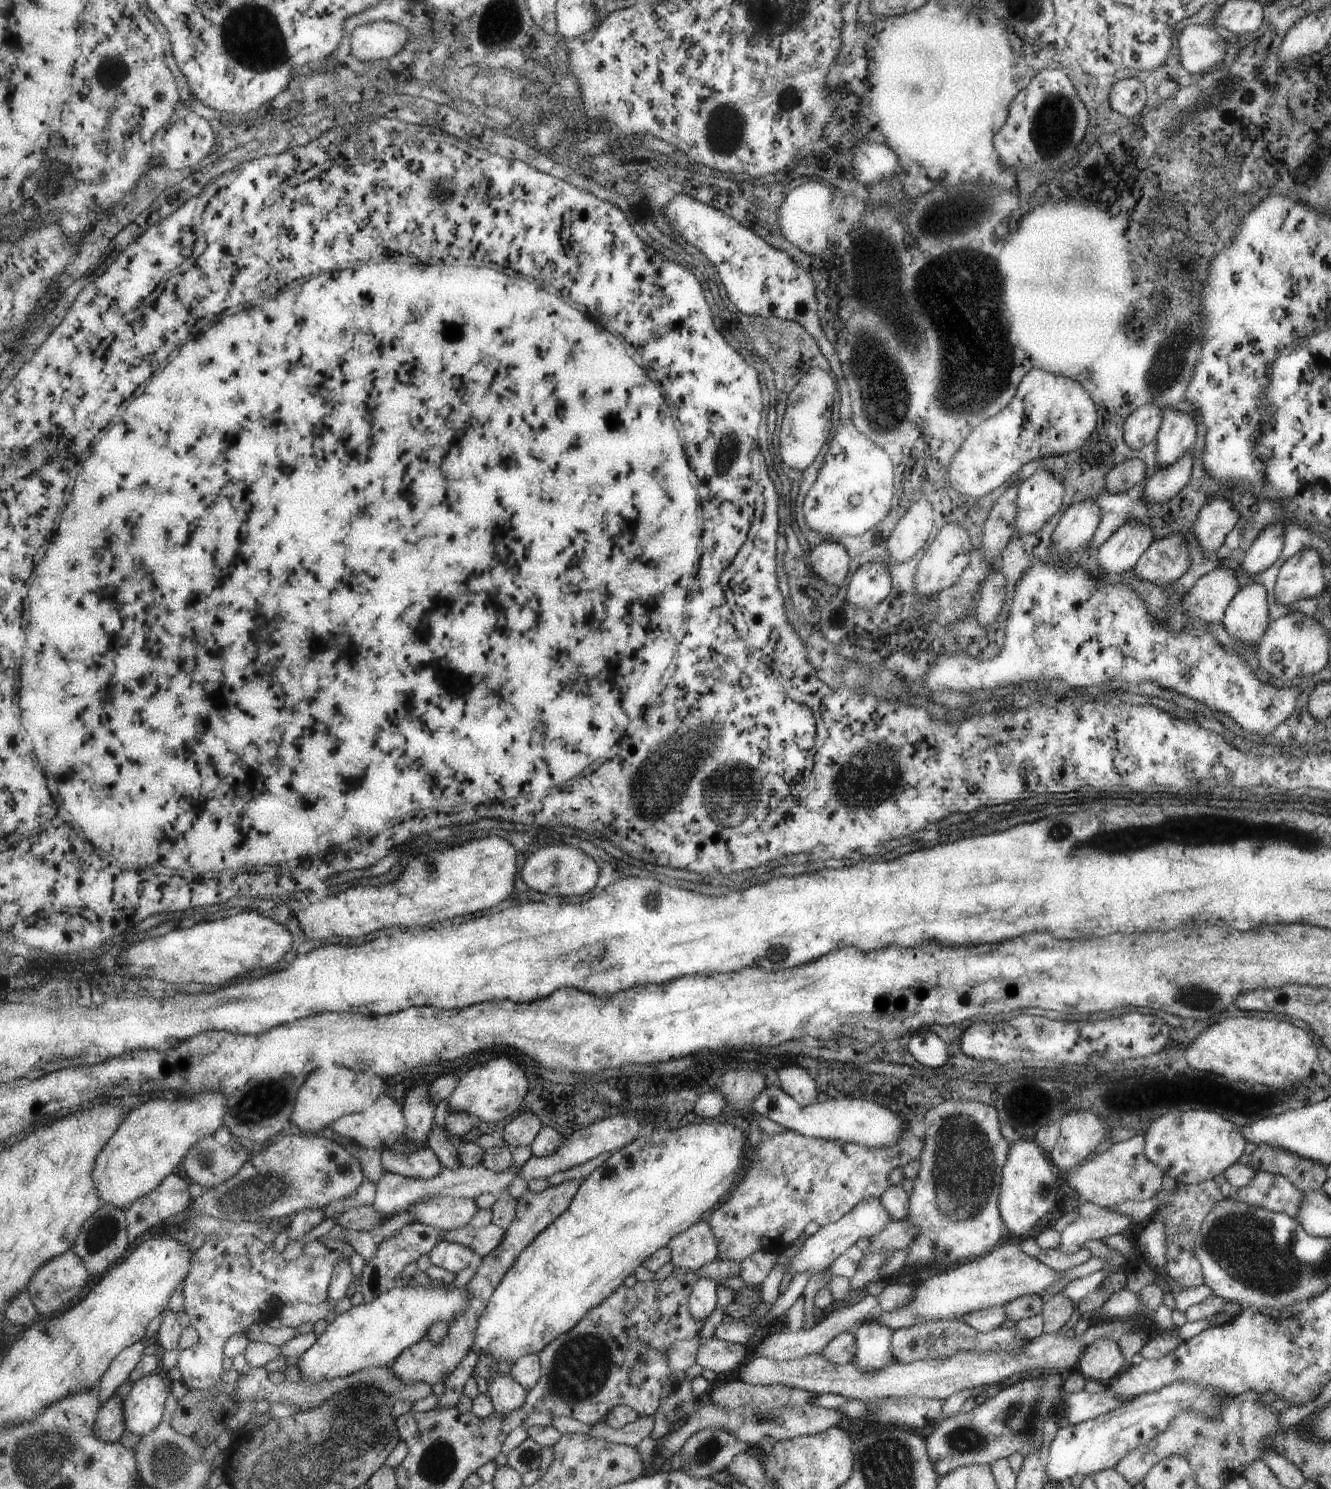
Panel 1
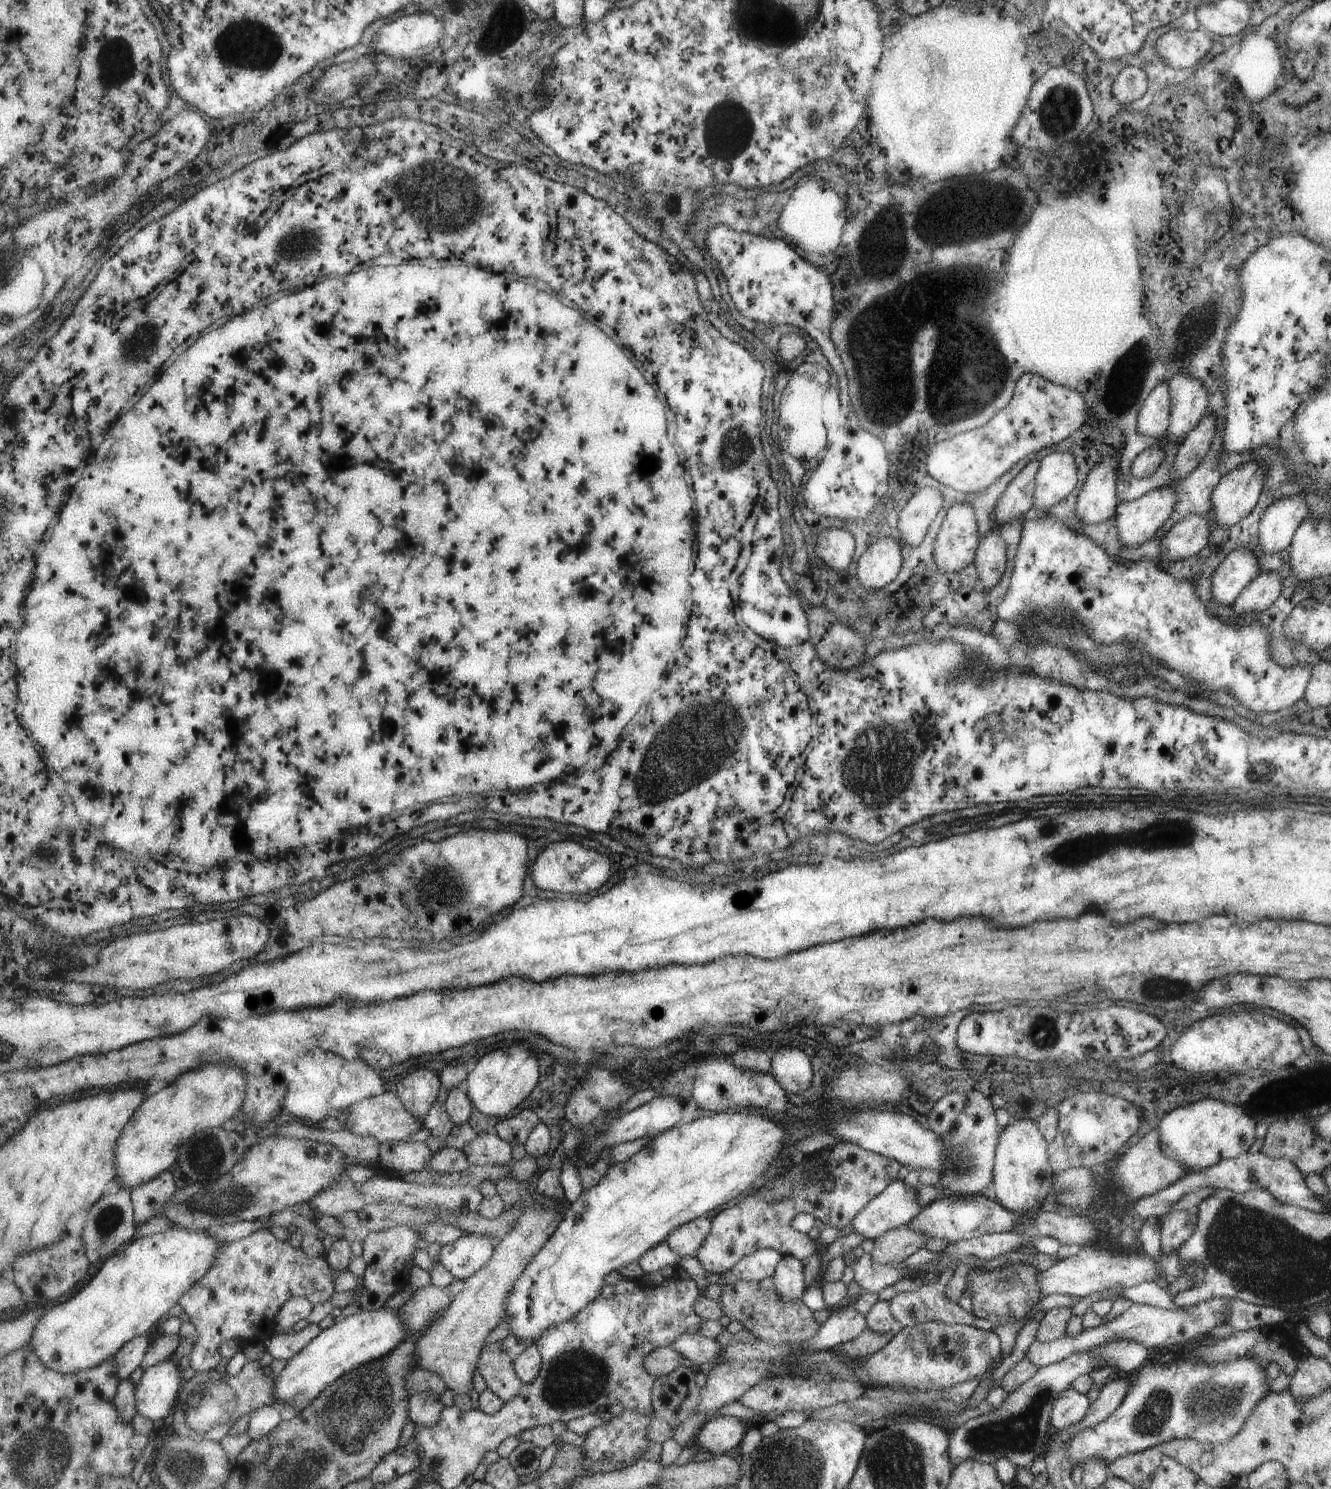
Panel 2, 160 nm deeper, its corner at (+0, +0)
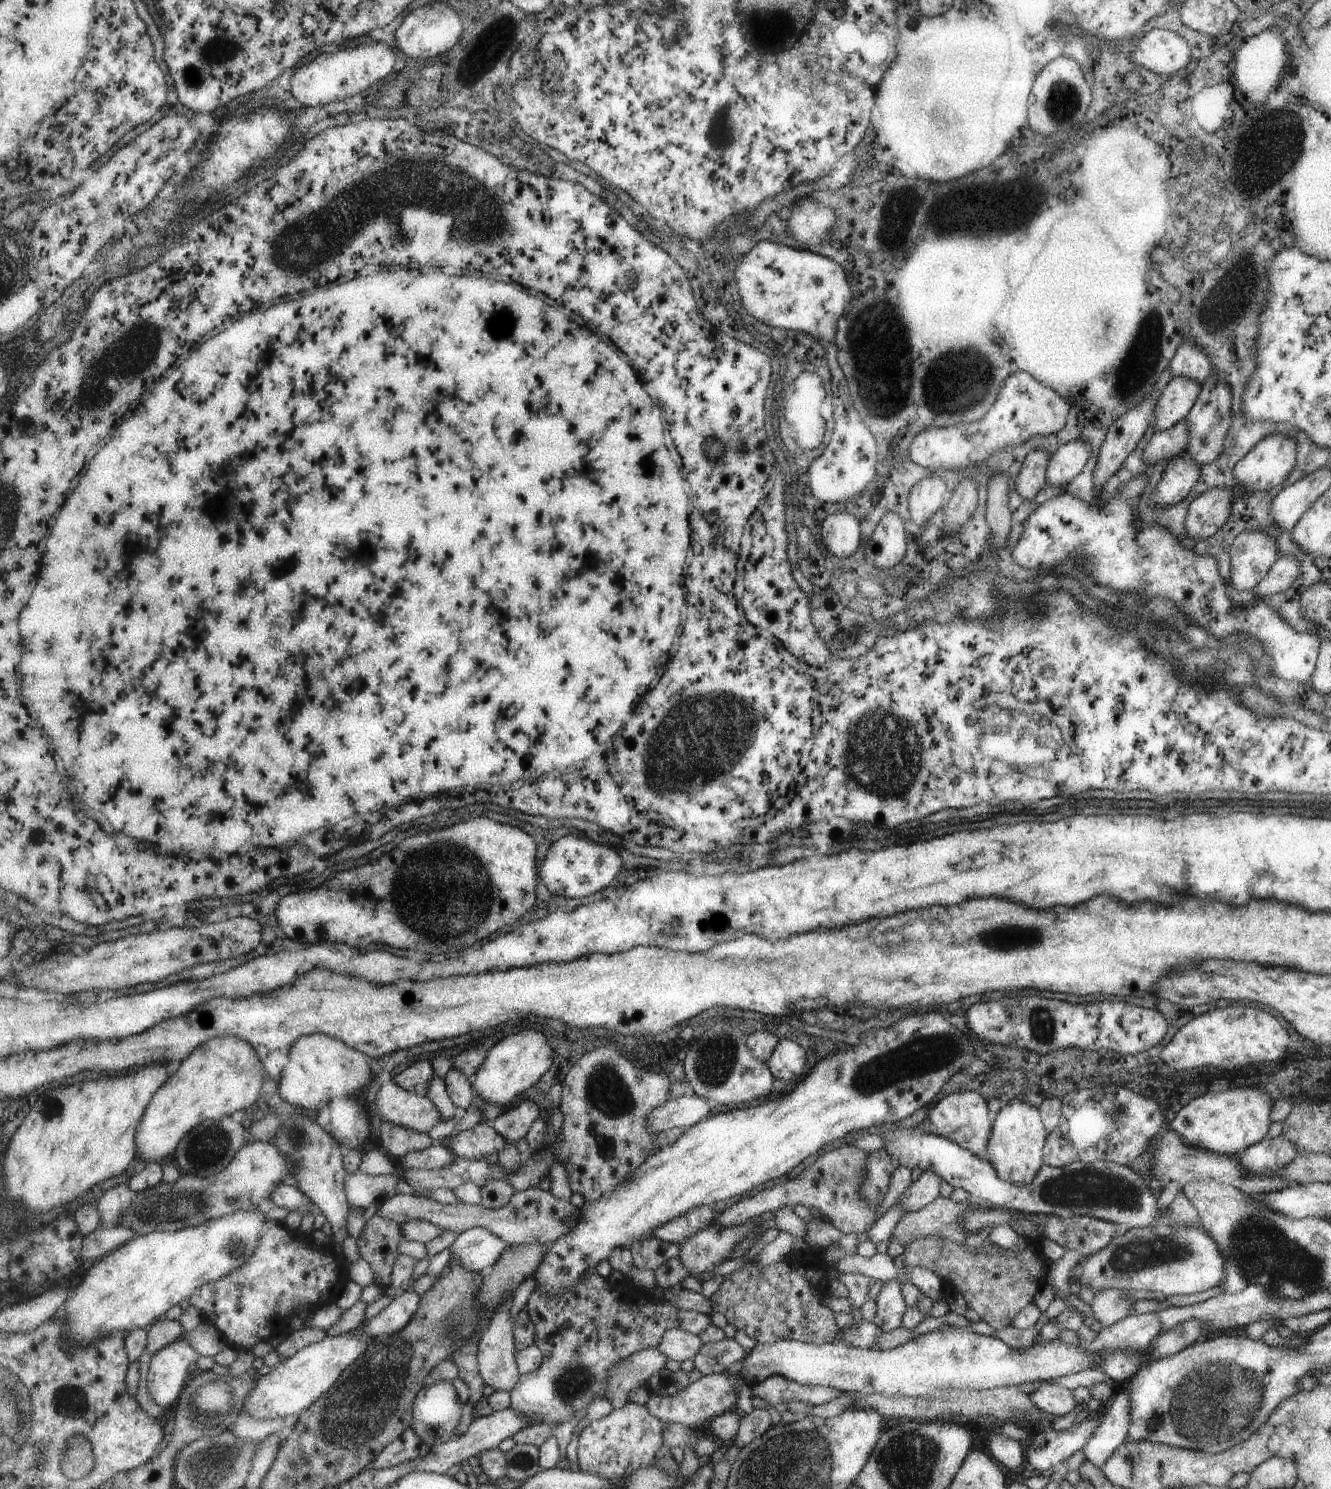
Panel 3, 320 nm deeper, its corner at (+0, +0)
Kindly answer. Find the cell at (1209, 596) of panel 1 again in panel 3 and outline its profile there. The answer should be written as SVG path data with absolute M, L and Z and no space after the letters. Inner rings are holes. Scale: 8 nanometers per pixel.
M1243 530L1231 542L1231 584L1237 590L1250 590L1278 557L1275 539L1265 531Z

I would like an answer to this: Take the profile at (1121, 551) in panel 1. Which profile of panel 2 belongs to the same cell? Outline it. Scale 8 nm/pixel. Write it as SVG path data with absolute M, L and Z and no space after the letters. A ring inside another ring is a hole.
M1163 485L1148 490L1138 499L1118 503L1114 521L1121 546L1136 548L1149 539L1171 514L1175 501L1175 491Z

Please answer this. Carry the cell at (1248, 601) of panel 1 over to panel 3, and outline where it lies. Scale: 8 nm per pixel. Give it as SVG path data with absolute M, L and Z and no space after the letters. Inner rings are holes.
M1281 555L1271 563L1271 568L1261 577L1261 580L1251 589L1254 594L1267 596L1283 592L1289 588L1299 576L1300 562L1293 555Z

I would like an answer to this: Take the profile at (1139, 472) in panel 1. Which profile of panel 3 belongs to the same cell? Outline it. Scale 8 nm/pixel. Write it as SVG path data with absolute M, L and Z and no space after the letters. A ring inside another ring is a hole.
M1186 418L1179 419L1169 428L1154 431L1149 442L1144 446L1142 459L1147 465L1156 463L1159 459L1184 454L1188 443Z

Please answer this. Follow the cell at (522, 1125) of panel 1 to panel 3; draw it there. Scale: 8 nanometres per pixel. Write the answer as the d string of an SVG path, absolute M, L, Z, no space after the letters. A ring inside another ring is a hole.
M530 1098L522 1100L517 1106L503 1112L492 1125L510 1142L517 1142L526 1138L529 1129L539 1118L541 1108Z

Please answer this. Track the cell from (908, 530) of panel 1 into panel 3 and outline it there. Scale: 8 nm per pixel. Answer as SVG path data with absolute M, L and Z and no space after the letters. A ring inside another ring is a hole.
M925 476L911 488L911 500L909 500L909 516L915 524L923 524L936 510L943 509L951 496L947 490L945 481L935 476Z

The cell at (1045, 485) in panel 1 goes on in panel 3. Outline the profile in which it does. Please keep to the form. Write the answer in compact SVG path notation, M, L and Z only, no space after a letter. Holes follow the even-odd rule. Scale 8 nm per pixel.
M1071 440L1067 444L1062 444L1049 456L1045 469L1045 483L1052 487L1063 488L1076 474L1081 472L1089 455L1090 446L1083 444L1081 440Z

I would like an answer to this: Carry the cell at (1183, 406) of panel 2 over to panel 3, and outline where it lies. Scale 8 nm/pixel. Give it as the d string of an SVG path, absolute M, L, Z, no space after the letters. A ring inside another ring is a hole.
M1185 339L1178 344L1177 351L1170 359L1168 367L1171 369L1172 376L1182 376L1193 379L1199 384L1209 376L1212 366L1210 358L1189 339Z

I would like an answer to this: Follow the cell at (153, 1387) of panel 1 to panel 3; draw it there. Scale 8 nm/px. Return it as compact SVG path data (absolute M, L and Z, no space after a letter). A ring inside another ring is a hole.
M183 1337L152 1355L147 1390L156 1404L169 1408L180 1398L191 1378L189 1368L199 1356L199 1351Z

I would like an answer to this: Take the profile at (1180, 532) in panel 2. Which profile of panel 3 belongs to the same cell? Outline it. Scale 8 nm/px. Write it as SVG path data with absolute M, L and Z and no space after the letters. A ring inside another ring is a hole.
M1212 486L1196 496L1184 518L1185 536L1205 538L1216 532L1229 516L1233 493L1229 487Z

